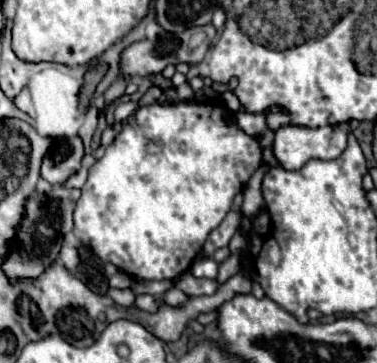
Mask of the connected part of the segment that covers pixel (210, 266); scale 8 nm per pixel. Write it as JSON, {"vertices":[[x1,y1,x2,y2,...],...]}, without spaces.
{"vertices":[[213,258,195,260,193,266,191,266,191,272,193,272,197,278,211,278,211,280,215,280,215,278,217,278,217,270,219,270,219,264,217,264]]}

